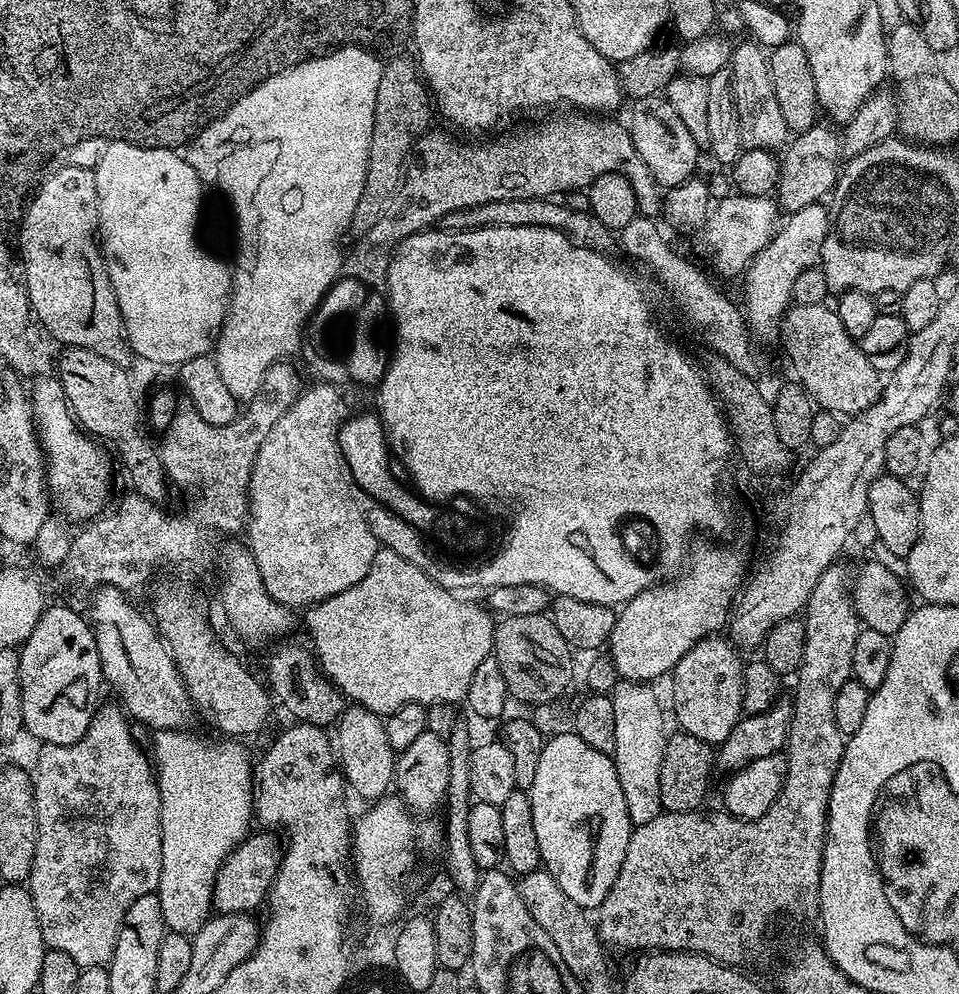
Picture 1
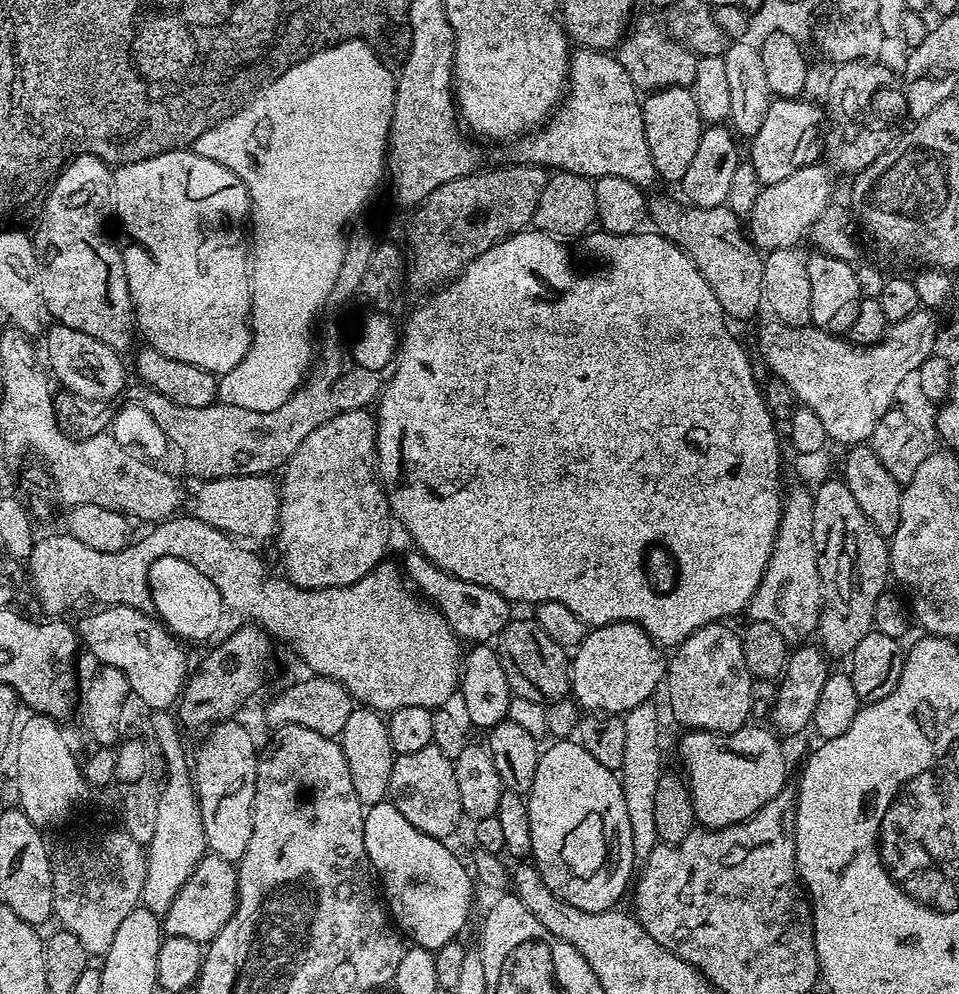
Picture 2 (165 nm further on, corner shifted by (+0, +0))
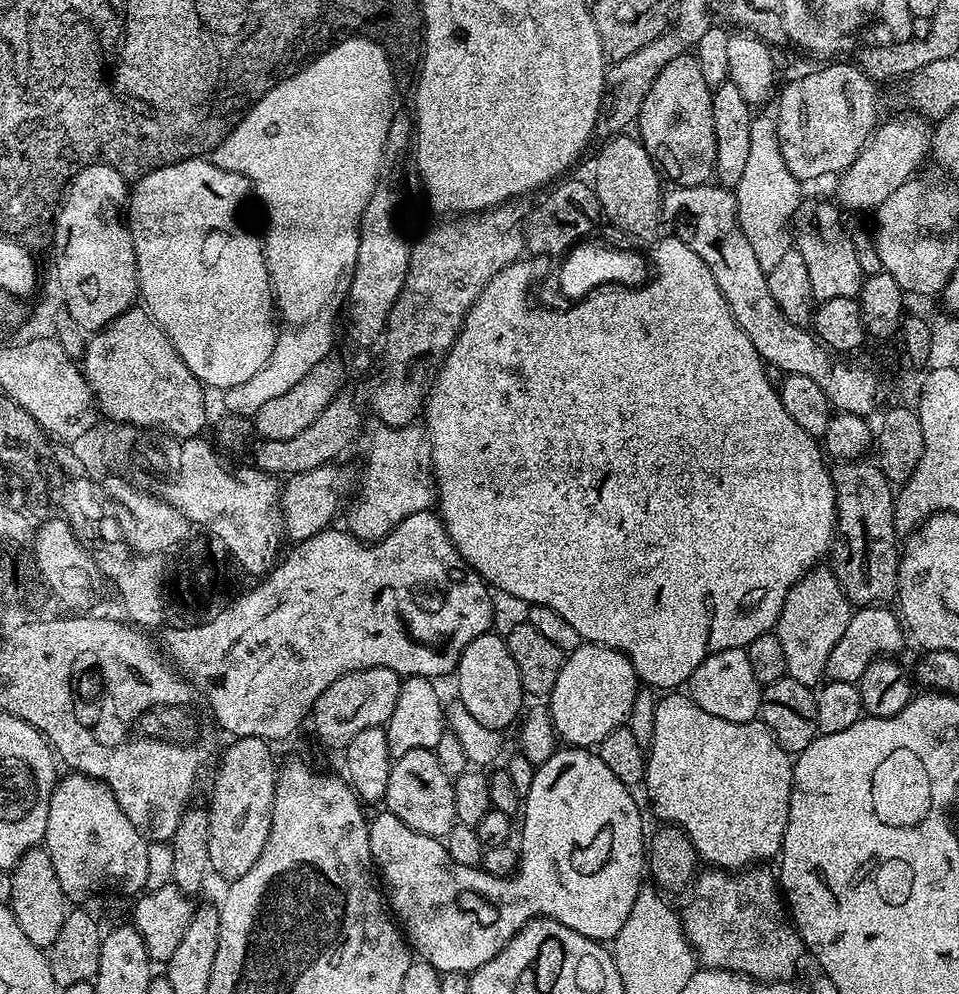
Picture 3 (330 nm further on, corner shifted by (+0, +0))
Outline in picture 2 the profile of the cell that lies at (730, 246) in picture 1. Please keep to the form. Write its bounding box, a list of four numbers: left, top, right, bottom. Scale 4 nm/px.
[746,162,833,253]

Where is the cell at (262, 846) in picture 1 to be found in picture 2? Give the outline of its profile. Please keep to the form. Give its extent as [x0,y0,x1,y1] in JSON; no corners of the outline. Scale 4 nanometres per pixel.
[162,854,238,946]

